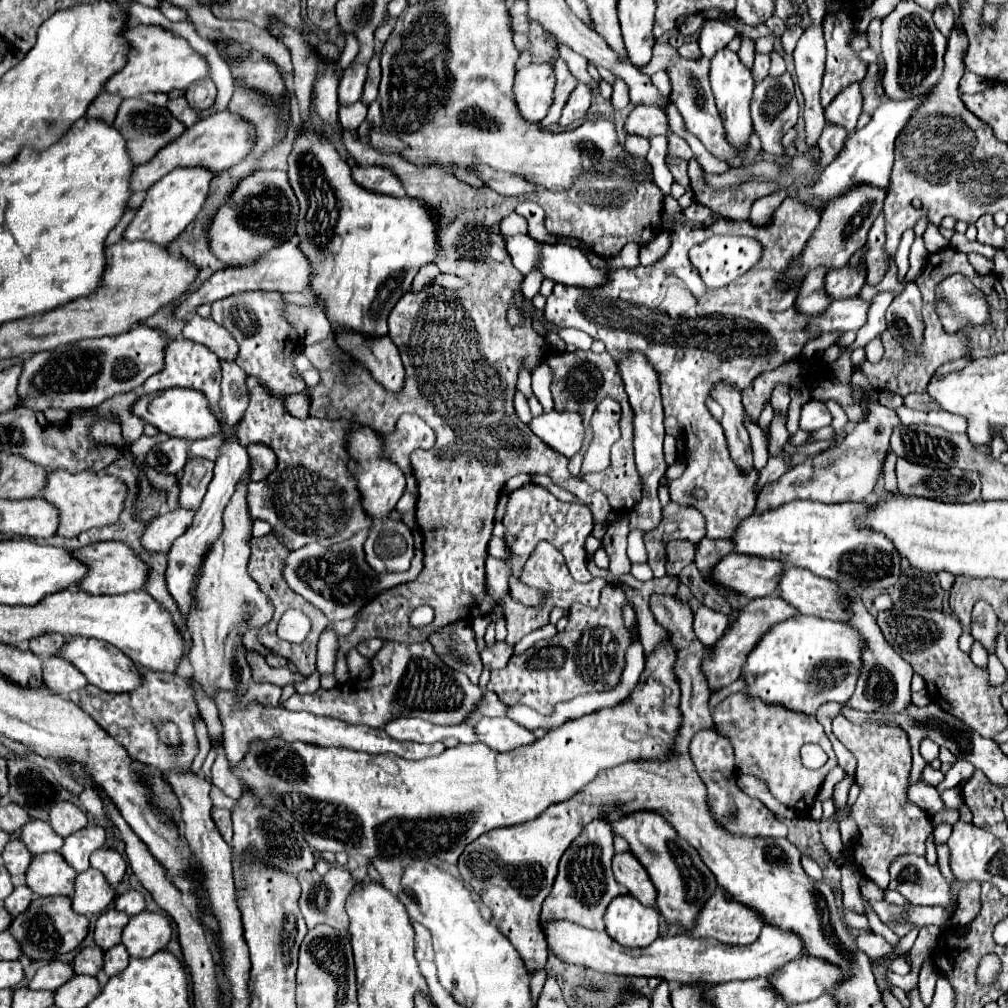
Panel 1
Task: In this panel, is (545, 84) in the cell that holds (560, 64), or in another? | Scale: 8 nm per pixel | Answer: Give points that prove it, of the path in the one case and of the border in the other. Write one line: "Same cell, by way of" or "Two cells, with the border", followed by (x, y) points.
Two cells, with the border (540, 122), (541, 120), (543, 120), (543, 118), (545, 118), (545, 116), (547, 116), (550, 107), (553, 105), (555, 86), (557, 83), (554, 63)

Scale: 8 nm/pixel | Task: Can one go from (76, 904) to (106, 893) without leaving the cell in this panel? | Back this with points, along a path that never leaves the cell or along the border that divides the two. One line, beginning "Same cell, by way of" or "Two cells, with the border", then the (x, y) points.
Same cell, by way of (85, 905)

